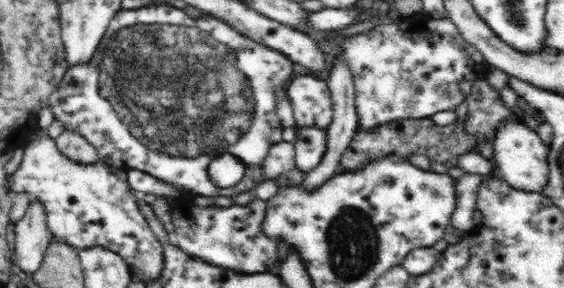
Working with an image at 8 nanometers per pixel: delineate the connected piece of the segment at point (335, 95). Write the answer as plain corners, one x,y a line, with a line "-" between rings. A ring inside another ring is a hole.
336,58
330,68
327,84
331,93
333,103
333,118
330,125
326,129
326,153
320,161
318,167
314,167
312,171
305,173
305,177
300,186
306,190
318,187
321,183
327,182
333,175
336,175
336,167
341,163
344,151
348,149
352,136
358,130
358,114
355,106
355,85
352,79
351,71
348,69
347,63

